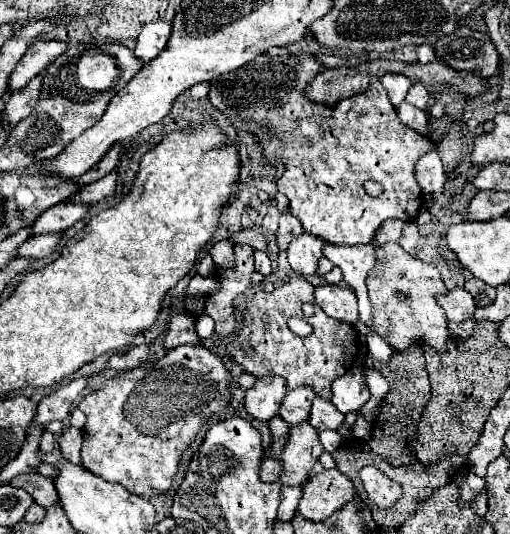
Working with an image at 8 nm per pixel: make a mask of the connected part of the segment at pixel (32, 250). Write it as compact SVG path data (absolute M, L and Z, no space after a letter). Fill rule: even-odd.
M44 233L44 235L32 235L30 241L26 241L18 255L20 257L36 257L36 259L42 259L50 253L56 251L58 243L62 239L62 233Z

